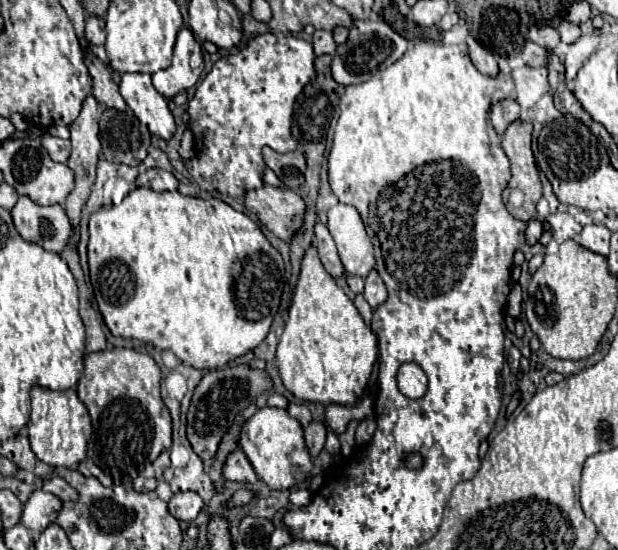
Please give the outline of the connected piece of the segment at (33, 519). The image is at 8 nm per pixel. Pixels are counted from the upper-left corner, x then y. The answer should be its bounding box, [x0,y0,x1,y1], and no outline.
[21,489,63,533]

